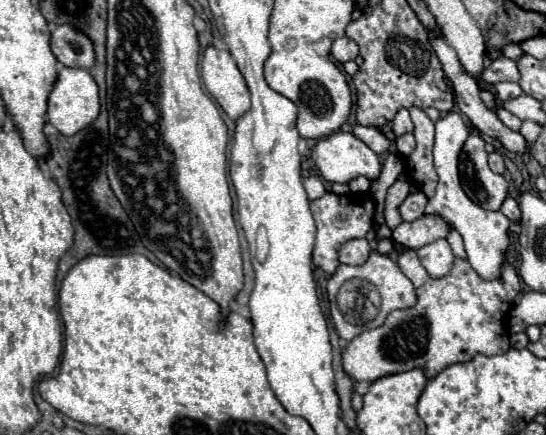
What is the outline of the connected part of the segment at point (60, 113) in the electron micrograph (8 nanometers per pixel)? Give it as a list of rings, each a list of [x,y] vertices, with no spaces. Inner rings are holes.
[[[62,68],[58,72],[58,78],[48,94],[48,122],[58,128],[64,136],[74,136],[88,124],[96,120],[100,112],[100,102],[98,102],[98,86],[94,78],[90,76],[88,70],[84,68]]]

